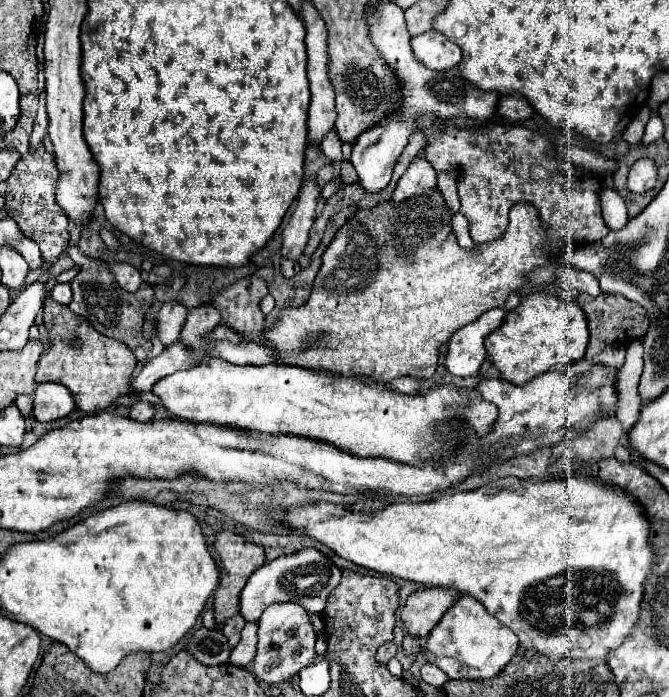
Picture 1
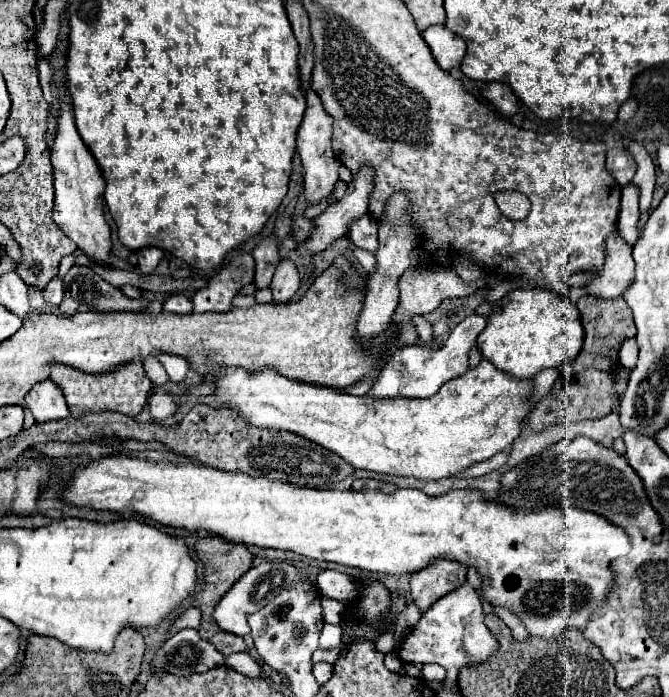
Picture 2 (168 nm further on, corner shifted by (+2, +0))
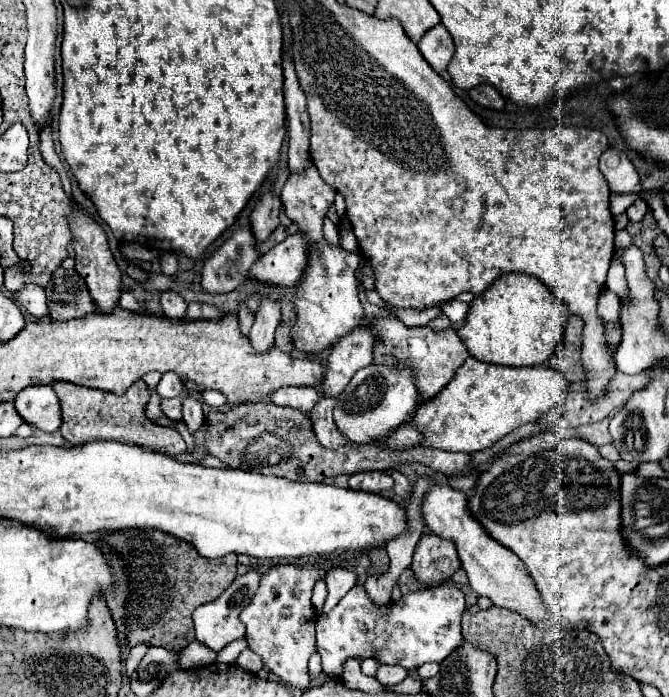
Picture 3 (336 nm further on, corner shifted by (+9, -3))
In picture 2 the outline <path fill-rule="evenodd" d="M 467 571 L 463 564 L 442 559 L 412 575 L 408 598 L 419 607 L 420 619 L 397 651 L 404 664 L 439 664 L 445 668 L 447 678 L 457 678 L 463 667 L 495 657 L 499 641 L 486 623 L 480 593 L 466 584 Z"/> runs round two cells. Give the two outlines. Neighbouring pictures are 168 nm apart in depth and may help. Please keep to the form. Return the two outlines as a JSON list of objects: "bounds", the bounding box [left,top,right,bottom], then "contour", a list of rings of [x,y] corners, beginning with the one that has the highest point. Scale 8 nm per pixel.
[{"bounds":[409,559,467,613],"contour":[[[442,559],[410,578],[409,600],[419,607],[420,613],[427,612],[443,596],[463,586],[467,580],[466,567],[452,560]]]},{"bounds":[397,584,499,678],"contour":[[[469,584],[449,592],[427,612],[420,613],[417,626],[397,651],[404,664],[435,663],[445,668],[447,678],[457,678],[463,667],[483,663],[499,651],[499,641],[486,623],[480,593]]]}]

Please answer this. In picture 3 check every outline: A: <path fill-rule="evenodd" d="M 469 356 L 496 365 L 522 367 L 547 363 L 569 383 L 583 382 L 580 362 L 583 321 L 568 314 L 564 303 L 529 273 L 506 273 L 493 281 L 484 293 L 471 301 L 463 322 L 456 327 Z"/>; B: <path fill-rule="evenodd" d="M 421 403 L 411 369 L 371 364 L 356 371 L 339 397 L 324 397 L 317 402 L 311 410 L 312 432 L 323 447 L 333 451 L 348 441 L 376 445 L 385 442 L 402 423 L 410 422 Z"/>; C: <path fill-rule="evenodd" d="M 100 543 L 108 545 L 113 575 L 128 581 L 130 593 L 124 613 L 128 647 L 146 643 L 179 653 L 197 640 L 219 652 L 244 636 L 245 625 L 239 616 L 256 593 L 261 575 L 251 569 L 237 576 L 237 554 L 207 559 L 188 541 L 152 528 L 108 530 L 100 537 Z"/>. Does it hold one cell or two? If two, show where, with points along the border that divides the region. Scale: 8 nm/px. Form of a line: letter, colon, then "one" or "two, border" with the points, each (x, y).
A: two, border (569, 314), (556, 347), (547, 359), (547, 362)
B: two, border (337, 398), (332, 411), (332, 419), (336, 428), (347, 441)
C: two, border (236, 575), (233, 581), (217, 598), (204, 602), (192, 613), (191, 619), (195, 639)

